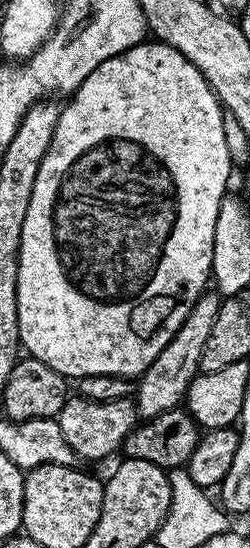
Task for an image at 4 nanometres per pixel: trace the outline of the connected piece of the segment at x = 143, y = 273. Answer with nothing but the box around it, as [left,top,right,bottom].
[18,39,232,379]

